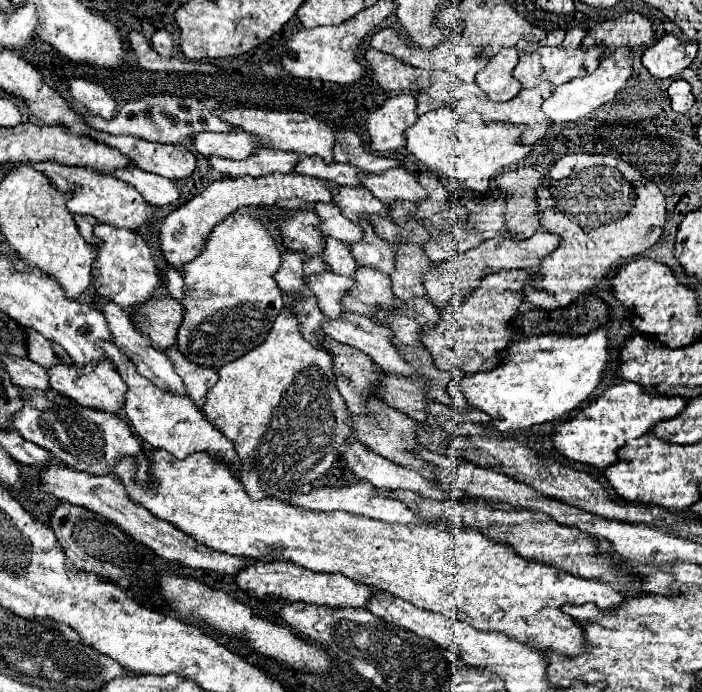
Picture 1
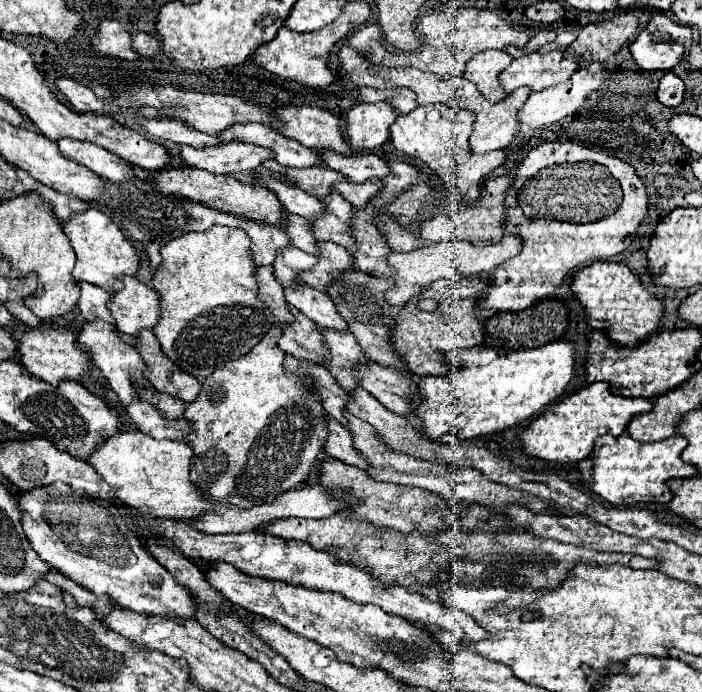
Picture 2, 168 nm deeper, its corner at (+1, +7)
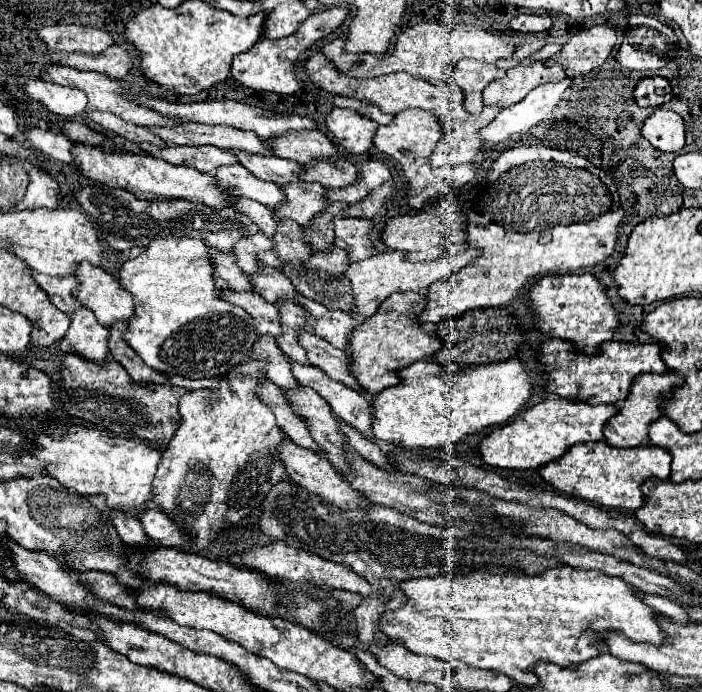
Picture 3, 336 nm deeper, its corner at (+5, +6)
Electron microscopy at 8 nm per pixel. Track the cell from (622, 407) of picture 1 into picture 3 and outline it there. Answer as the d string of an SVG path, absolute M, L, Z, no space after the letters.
M545 400L523 412L519 412L511 422L493 430L479 442L479 454L487 466L509 468L509 470L537 470L543 464L561 458L577 442L593 442L603 438L605 422L615 414L615 406L601 404L591 406L587 402L567 402L567 400Z

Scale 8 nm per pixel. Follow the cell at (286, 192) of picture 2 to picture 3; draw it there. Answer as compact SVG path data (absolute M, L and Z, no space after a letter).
M241 164L235 166L219 166L215 170L215 182L221 188L231 188L233 194L237 194L239 198L251 198L257 200L265 206L277 206L285 200L283 192L277 188L277 184L273 182L265 182L255 178L247 168L243 168Z

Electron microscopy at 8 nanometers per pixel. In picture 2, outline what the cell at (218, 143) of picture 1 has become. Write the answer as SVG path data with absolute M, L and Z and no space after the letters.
M149 119L149 121L141 121L141 125L157 139L173 141L179 145L191 145L197 149L201 149L205 145L221 145L223 143L219 137L209 137L207 133L201 133L177 119L159 119L159 121Z

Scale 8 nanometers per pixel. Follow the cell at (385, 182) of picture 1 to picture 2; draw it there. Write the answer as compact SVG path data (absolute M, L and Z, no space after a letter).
M325 149L321 159L329 169L343 173L345 177L349 177L355 183L365 183L373 177L383 179L389 175L389 163L385 159L373 155L373 153L365 153L365 155L359 153L355 157L343 157L335 151Z

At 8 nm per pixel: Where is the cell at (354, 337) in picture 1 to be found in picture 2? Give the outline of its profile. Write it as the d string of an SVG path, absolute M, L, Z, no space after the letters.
M301 285L299 289L285 289L285 299L319 327L337 329L339 333L349 331L347 321L339 315L337 305L327 293L321 293L309 285Z

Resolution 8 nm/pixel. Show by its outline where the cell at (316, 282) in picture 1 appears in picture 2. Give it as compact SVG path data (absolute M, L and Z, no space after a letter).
M281 249L277 251L277 259L273 263L275 267L275 275L277 281L285 287L285 285L301 285L299 273L311 269L319 259L315 255L309 255L301 249Z

